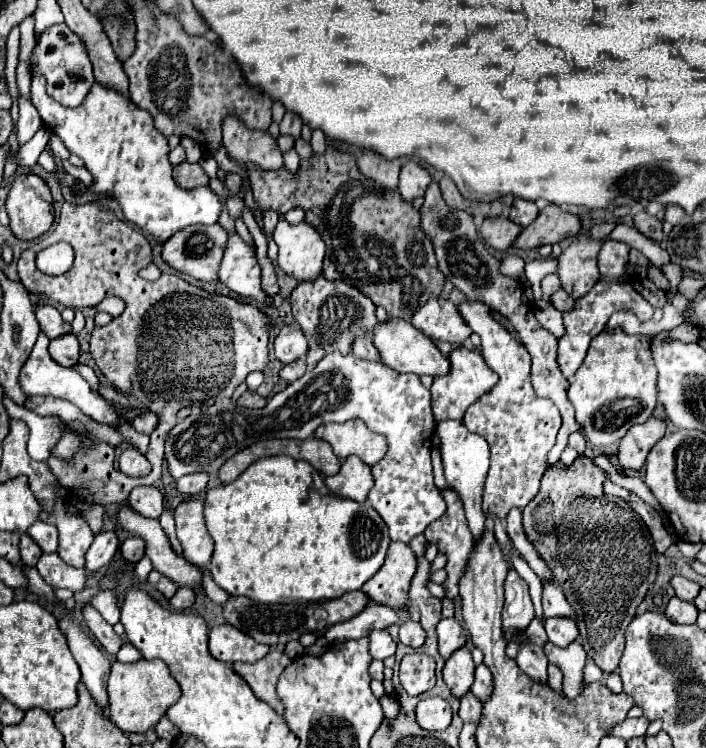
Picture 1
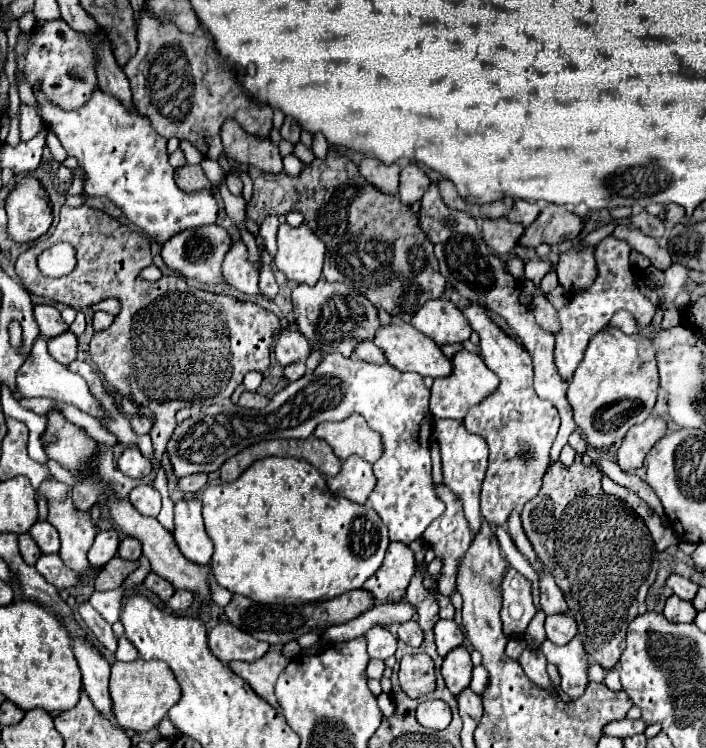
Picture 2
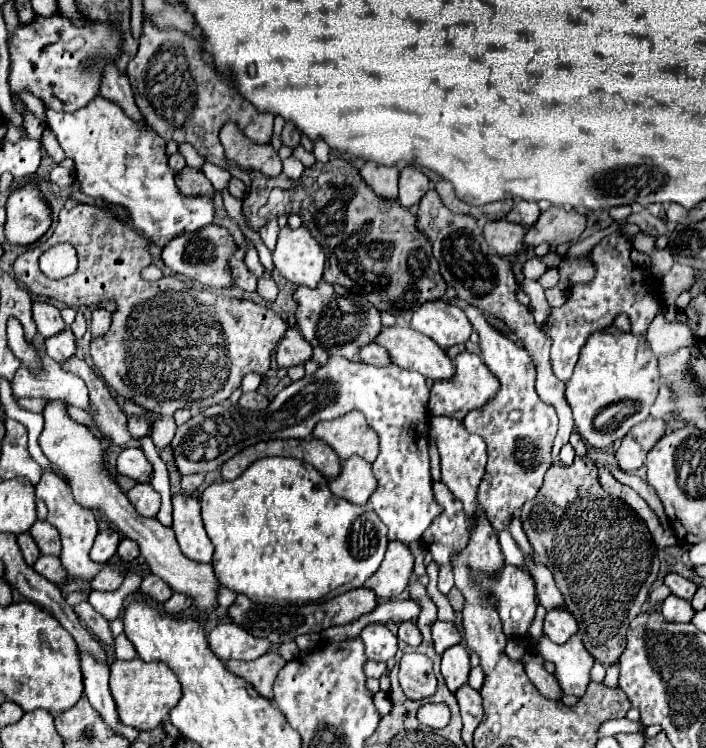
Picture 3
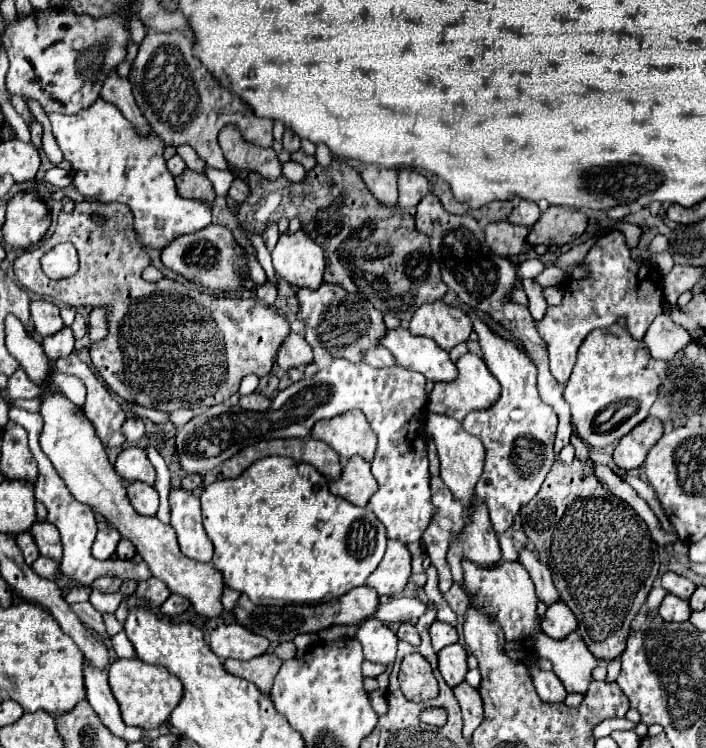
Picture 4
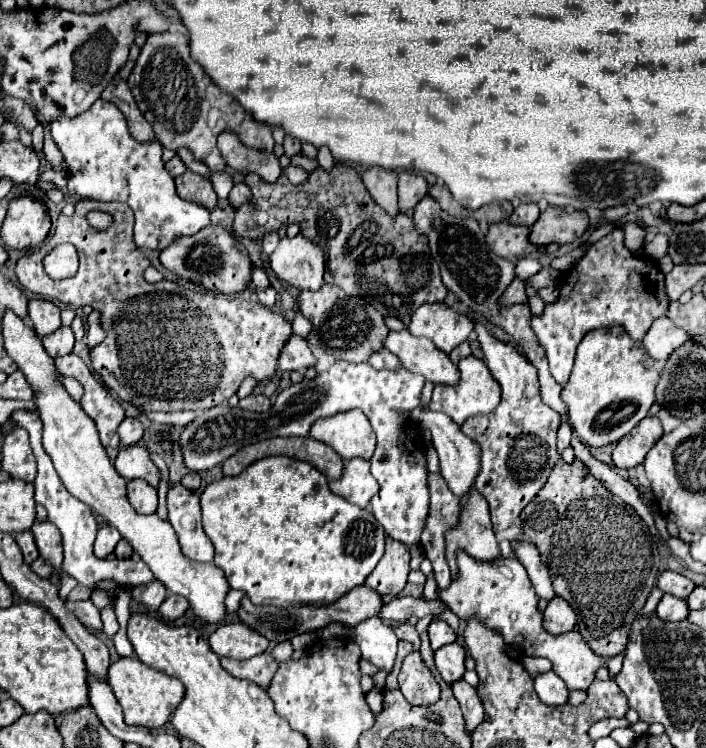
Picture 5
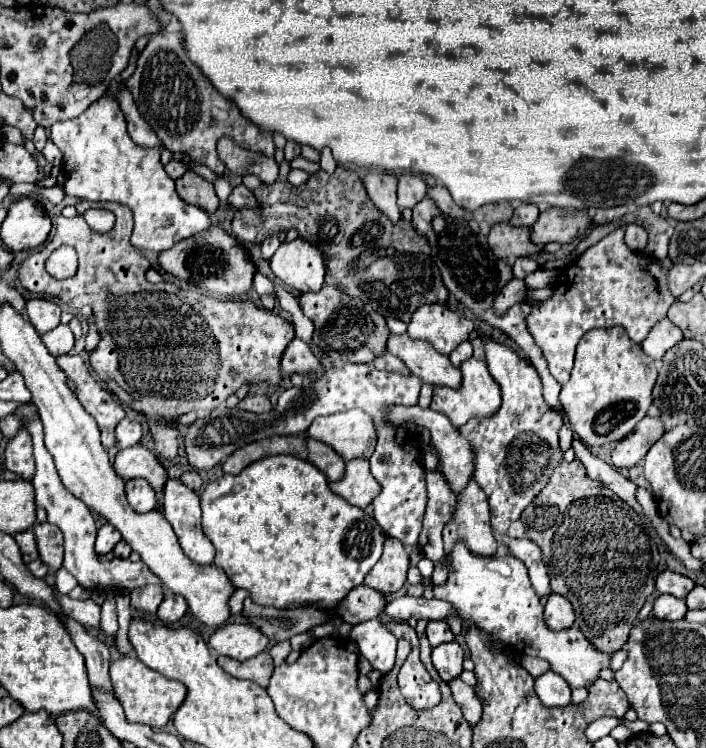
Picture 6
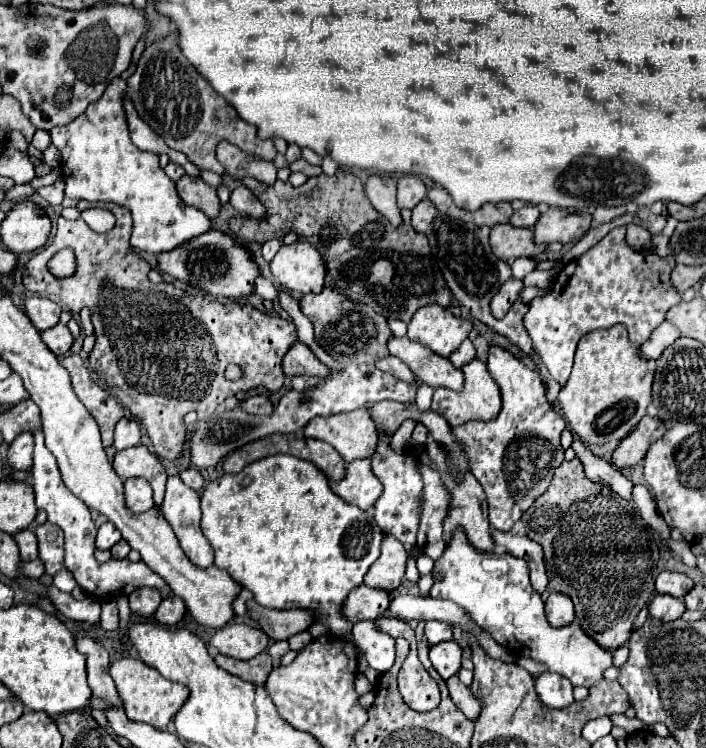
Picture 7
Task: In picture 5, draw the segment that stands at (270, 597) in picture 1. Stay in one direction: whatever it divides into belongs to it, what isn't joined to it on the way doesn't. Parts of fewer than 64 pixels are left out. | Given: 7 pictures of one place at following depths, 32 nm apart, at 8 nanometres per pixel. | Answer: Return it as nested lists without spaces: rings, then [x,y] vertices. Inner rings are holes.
[[[268,456],[268,458],[256,460],[242,474],[238,474],[238,476],[224,476],[224,478],[214,480],[212,484],[208,484],[206,490],[200,494],[200,498],[202,498],[202,524],[204,524],[204,532],[212,540],[214,548],[216,548],[214,564],[224,570],[228,582],[230,582],[230,586],[234,590],[244,590],[250,596],[250,600],[256,605],[287,608],[287,604],[290,604],[290,602],[294,602],[296,606],[301,606],[301,604],[324,604],[324,606],[334,604],[346,592],[350,592],[352,588],[364,584],[364,578],[374,570],[374,566],[378,564],[378,560],[384,554],[384,542],[386,542],[384,528],[380,528],[380,524],[376,524],[376,518],[372,516],[372,512],[362,510],[358,506],[352,506],[344,498],[332,494],[330,488],[328,488],[326,476],[320,474],[320,470],[316,470],[308,462],[294,460],[290,456]]]

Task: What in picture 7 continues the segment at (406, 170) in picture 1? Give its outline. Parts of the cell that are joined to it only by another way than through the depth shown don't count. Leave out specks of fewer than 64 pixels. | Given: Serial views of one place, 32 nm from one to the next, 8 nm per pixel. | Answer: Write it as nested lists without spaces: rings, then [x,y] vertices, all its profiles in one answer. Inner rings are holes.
[[[402,176],[398,180],[398,206],[412,210],[426,198],[426,186],[416,176]]]

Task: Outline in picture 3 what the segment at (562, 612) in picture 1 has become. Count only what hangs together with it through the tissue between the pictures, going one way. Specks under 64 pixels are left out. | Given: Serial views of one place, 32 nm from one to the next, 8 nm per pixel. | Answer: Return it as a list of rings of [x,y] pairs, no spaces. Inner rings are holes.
[[[524,554],[524,562],[532,574],[532,580],[536,584],[536,596],[538,596],[538,602],[546,608],[546,610],[552,610],[556,606],[564,606],[564,600],[560,596],[560,590],[556,588],[554,584],[554,578],[552,578],[552,572],[544,566],[544,564],[538,564],[530,554]]]

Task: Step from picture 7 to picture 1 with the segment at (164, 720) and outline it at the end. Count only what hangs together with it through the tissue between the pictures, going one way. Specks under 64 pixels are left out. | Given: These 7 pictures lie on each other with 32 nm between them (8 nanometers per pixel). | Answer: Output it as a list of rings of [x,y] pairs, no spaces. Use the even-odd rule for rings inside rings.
[[[138,660],[132,664],[112,664],[108,678],[110,720],[122,732],[146,732],[154,728],[166,710],[180,698],[180,686],[162,660]]]

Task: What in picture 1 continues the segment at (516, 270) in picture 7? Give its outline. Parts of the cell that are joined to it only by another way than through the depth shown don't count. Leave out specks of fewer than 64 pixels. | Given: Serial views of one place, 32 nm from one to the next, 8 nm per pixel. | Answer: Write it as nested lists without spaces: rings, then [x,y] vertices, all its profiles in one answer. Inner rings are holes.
[[[550,258],[526,262],[526,278],[528,278],[528,282],[532,284],[536,298],[540,298],[540,280],[542,280],[546,274],[556,272],[556,266],[558,266],[558,262],[556,262],[556,260],[550,260]]]

